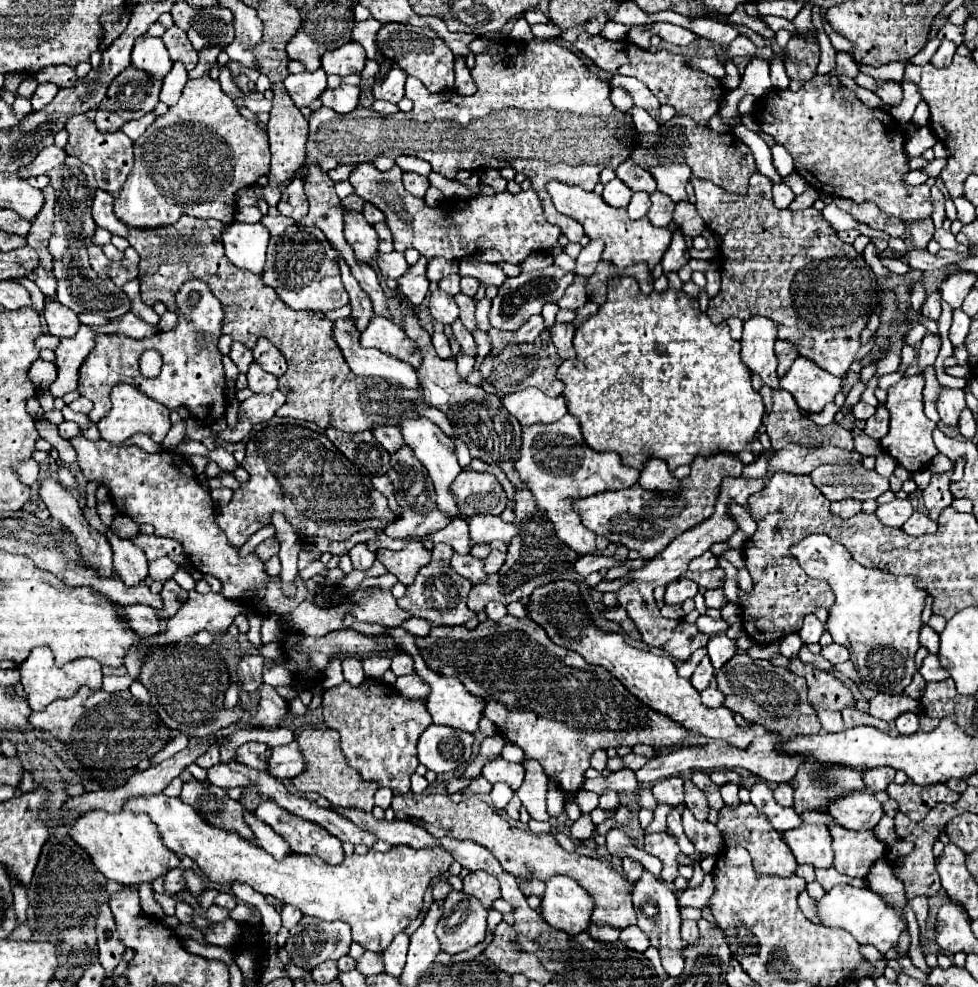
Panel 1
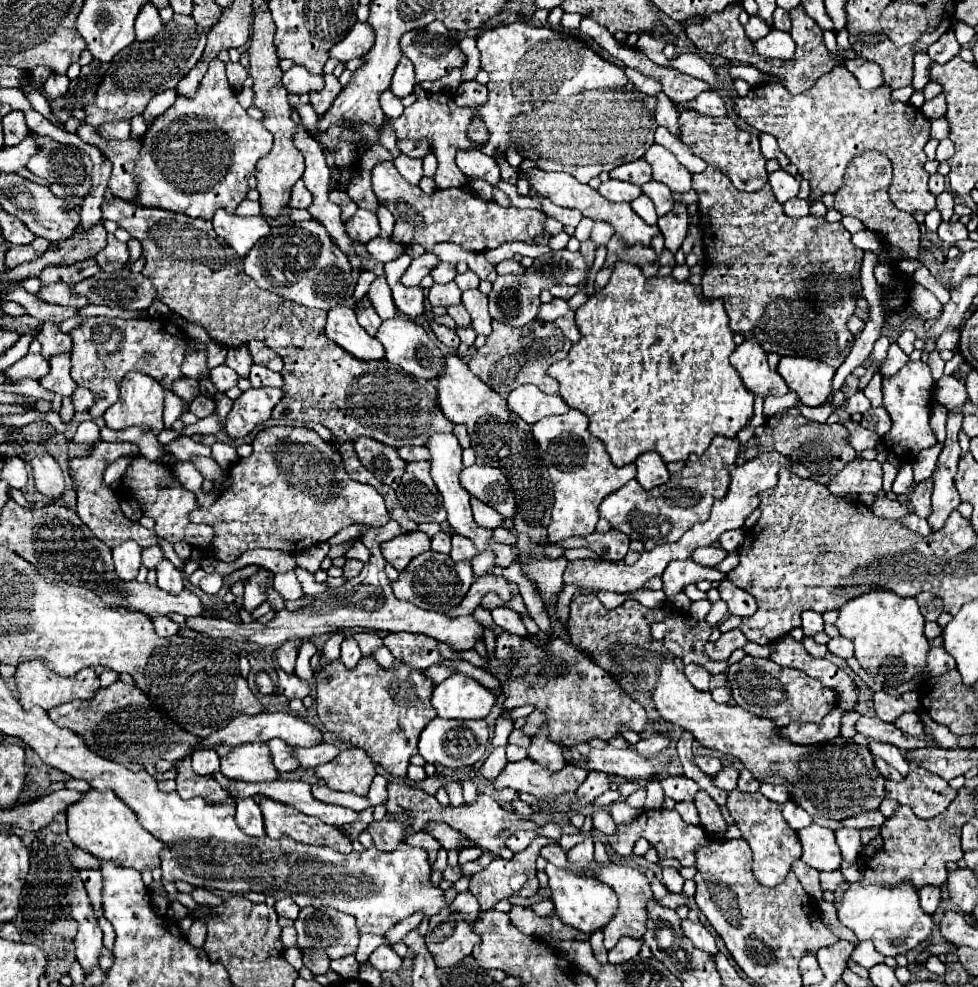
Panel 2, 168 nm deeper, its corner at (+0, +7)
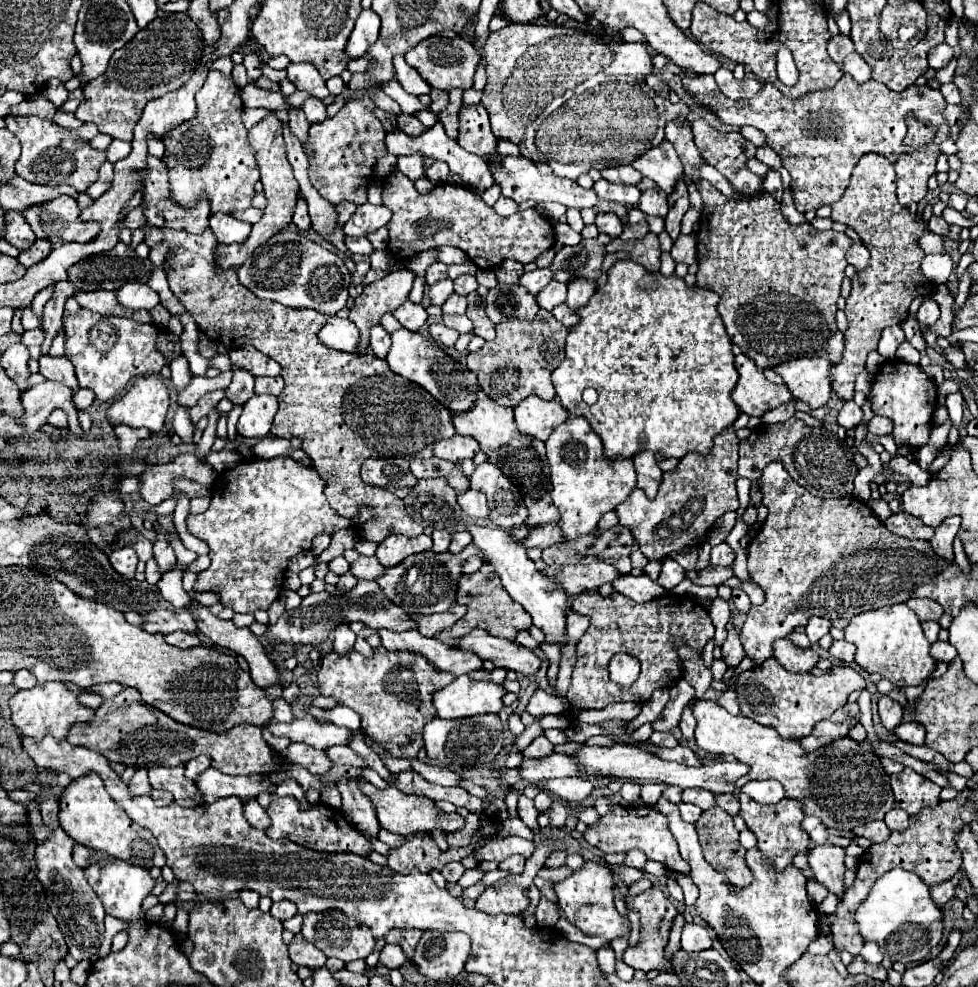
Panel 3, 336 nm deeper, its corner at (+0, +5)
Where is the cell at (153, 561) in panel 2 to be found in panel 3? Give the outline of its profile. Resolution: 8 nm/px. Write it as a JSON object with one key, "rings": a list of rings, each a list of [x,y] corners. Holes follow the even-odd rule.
{"rings":[[[137,536],[135,544],[131,544],[131,546],[135,548],[135,552],[137,552],[141,562],[147,562],[149,558],[153,558],[153,542],[147,540],[145,536]]]}

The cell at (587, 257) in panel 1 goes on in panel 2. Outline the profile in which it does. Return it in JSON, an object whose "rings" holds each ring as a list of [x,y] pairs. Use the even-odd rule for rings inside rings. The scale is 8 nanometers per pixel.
{"rings":[[[595,222],[593,230],[591,230],[591,240],[593,240],[595,246],[605,246],[611,236],[613,236],[611,224],[607,224],[607,222]]]}

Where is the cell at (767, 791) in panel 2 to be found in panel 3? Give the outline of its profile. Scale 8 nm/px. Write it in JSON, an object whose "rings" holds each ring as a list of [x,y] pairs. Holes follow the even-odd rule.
{"rings":[[[765,780],[765,782],[749,782],[741,788],[747,796],[755,798],[759,804],[775,804],[785,798],[785,790],[779,782],[775,780]]]}

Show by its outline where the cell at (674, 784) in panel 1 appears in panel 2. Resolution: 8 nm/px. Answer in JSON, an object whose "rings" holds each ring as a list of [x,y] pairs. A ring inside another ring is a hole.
{"rings":[[[667,776],[663,780],[659,780],[663,792],[667,798],[673,798],[675,802],[683,802],[683,800],[693,800],[695,792],[699,790],[699,786],[685,776]]]}

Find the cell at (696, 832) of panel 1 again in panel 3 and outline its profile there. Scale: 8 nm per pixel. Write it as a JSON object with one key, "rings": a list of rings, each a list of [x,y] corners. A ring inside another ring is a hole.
{"rings":[[[681,804],[681,814],[683,814],[683,820],[685,822],[697,822],[697,818],[701,816],[701,808],[699,806],[693,806],[693,804]]]}

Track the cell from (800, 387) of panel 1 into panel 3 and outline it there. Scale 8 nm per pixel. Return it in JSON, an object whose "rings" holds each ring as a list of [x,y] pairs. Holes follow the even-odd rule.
{"rings":[[[797,358],[783,362],[775,372],[785,380],[789,392],[809,404],[811,408],[821,408],[831,398],[829,382],[831,364],[823,358]]]}

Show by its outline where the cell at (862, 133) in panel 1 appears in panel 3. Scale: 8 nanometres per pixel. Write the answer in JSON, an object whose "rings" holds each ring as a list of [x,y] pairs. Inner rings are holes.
{"rings":[[[685,76],[683,78],[683,88],[687,94],[691,94],[703,108],[709,108],[713,114],[717,114],[717,118],[723,124],[741,128],[741,126],[755,126],[757,130],[761,130],[767,138],[767,144],[781,156],[783,168],[789,170],[791,174],[791,196],[793,202],[797,206],[799,212],[809,212],[809,210],[817,210],[823,204],[833,204],[837,202],[851,178],[851,172],[857,164],[857,158],[861,154],[883,154],[891,164],[895,164],[895,174],[897,174],[897,198],[903,206],[909,206],[911,202],[921,202],[927,194],[927,180],[929,176],[935,174],[935,162],[941,154],[939,144],[947,138],[949,134],[949,126],[943,118],[943,110],[947,106],[945,98],[941,96],[939,90],[931,88],[931,86],[917,86],[913,84],[911,88],[903,90],[903,92],[891,92],[887,86],[875,82],[875,80],[867,80],[865,84],[855,84],[855,80],[851,80],[851,76],[843,76],[833,88],[825,88],[819,92],[809,92],[807,96],[801,98],[787,98],[783,96],[773,84],[765,84],[753,98],[749,100],[731,100],[725,94],[721,94],[721,90],[717,88],[713,76]],[[913,114],[919,122],[933,122],[935,126],[939,126],[939,132],[933,140],[933,144],[929,144],[925,150],[913,150],[909,146],[903,144],[903,138],[907,134],[907,124],[905,124],[905,116]]]}

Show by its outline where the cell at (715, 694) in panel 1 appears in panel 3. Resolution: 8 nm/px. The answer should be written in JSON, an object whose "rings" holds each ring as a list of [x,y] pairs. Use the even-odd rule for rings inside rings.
{"rings":[[[725,690],[723,694],[721,694],[721,698],[719,698],[719,706],[723,706],[727,712],[731,712],[731,714],[741,714],[739,712],[739,702],[737,702],[737,694],[735,694],[735,690]]]}

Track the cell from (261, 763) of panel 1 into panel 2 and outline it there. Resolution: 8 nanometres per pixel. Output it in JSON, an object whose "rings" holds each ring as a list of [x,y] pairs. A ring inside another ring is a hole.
{"rings":[[[273,738],[273,740],[267,742],[267,748],[269,748],[273,764],[275,764],[275,768],[279,772],[291,772],[291,770],[295,770],[299,766],[297,760],[291,756],[291,746],[285,744],[283,740]]]}

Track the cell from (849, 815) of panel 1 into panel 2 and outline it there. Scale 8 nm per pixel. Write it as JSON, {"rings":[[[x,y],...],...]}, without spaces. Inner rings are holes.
{"rings":[[[869,810],[869,812],[861,812],[861,814],[855,814],[847,820],[843,820],[841,824],[847,826],[847,828],[873,828],[873,826],[883,826],[887,818],[879,812],[879,810]]]}

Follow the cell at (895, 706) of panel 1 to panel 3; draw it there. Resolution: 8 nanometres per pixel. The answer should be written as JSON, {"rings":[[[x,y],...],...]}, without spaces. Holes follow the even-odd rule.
{"rings":[[[881,696],[879,698],[879,716],[881,716],[883,726],[887,730],[893,730],[903,720],[903,708],[897,702],[893,702],[889,696]]]}

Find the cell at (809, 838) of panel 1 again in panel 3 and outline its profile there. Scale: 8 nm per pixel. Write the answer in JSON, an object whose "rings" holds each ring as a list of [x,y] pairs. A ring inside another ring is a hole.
{"rings":[[[823,844],[815,846],[809,852],[809,866],[815,874],[815,880],[823,884],[831,894],[837,898],[843,898],[845,888],[843,888],[843,874],[845,874],[845,850],[839,846]]]}

